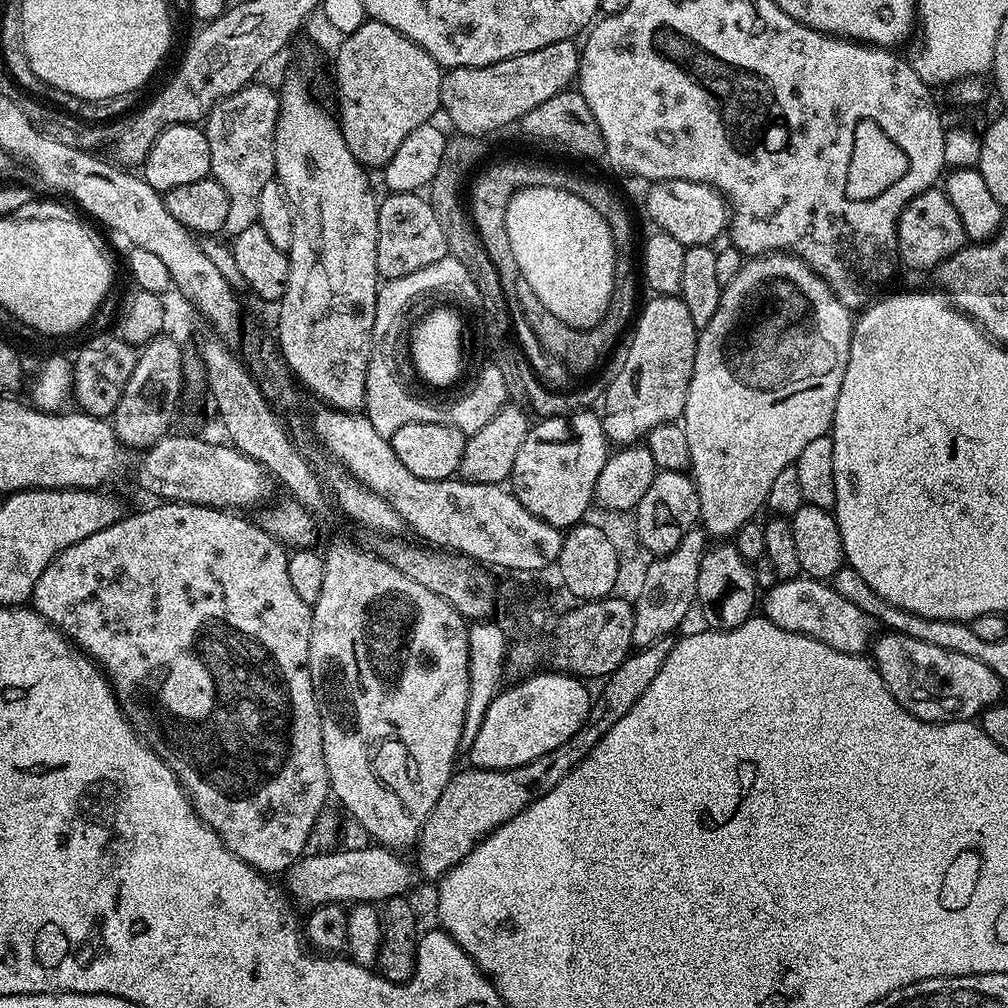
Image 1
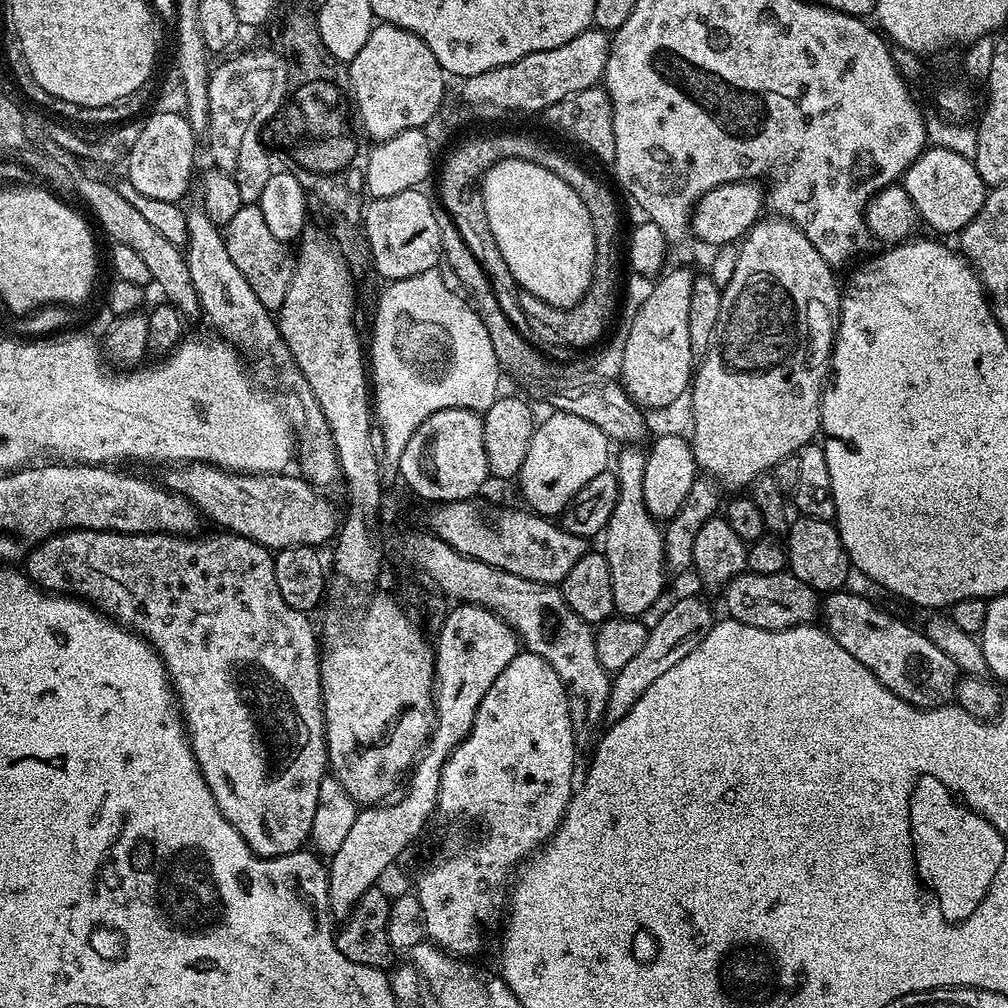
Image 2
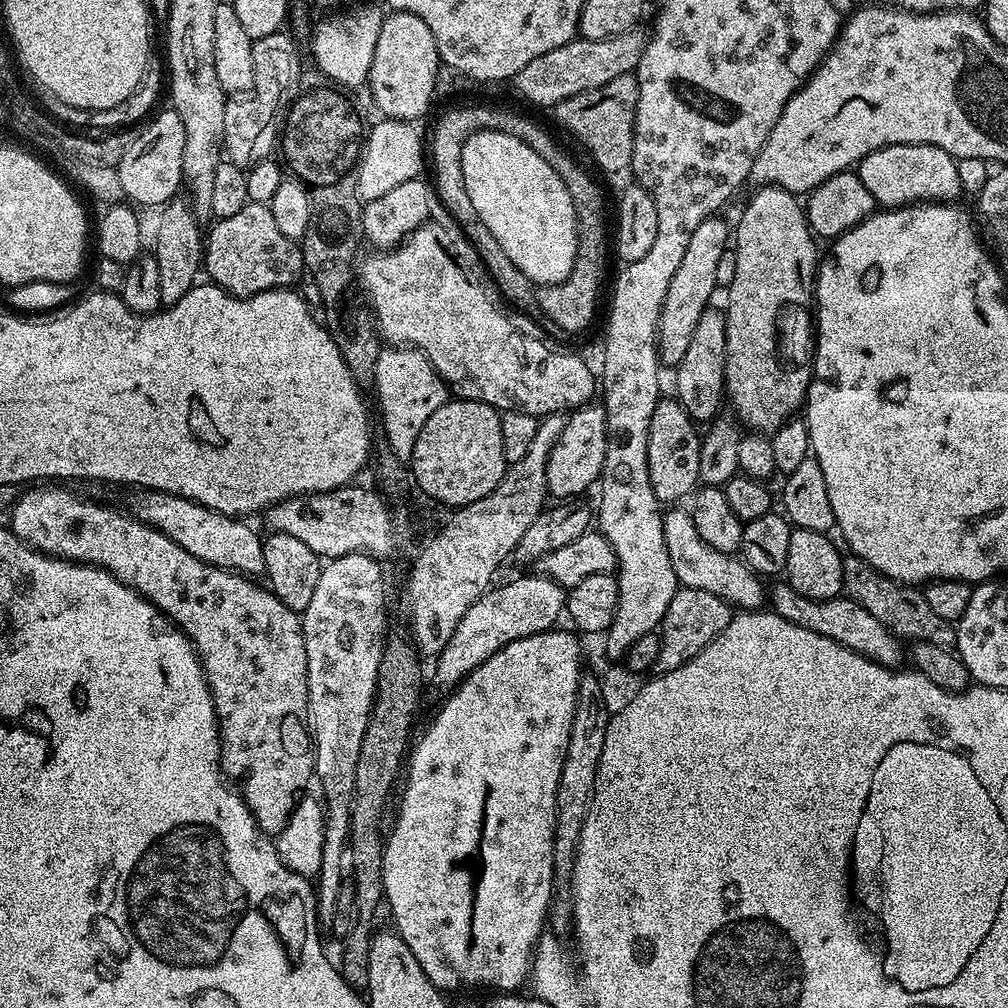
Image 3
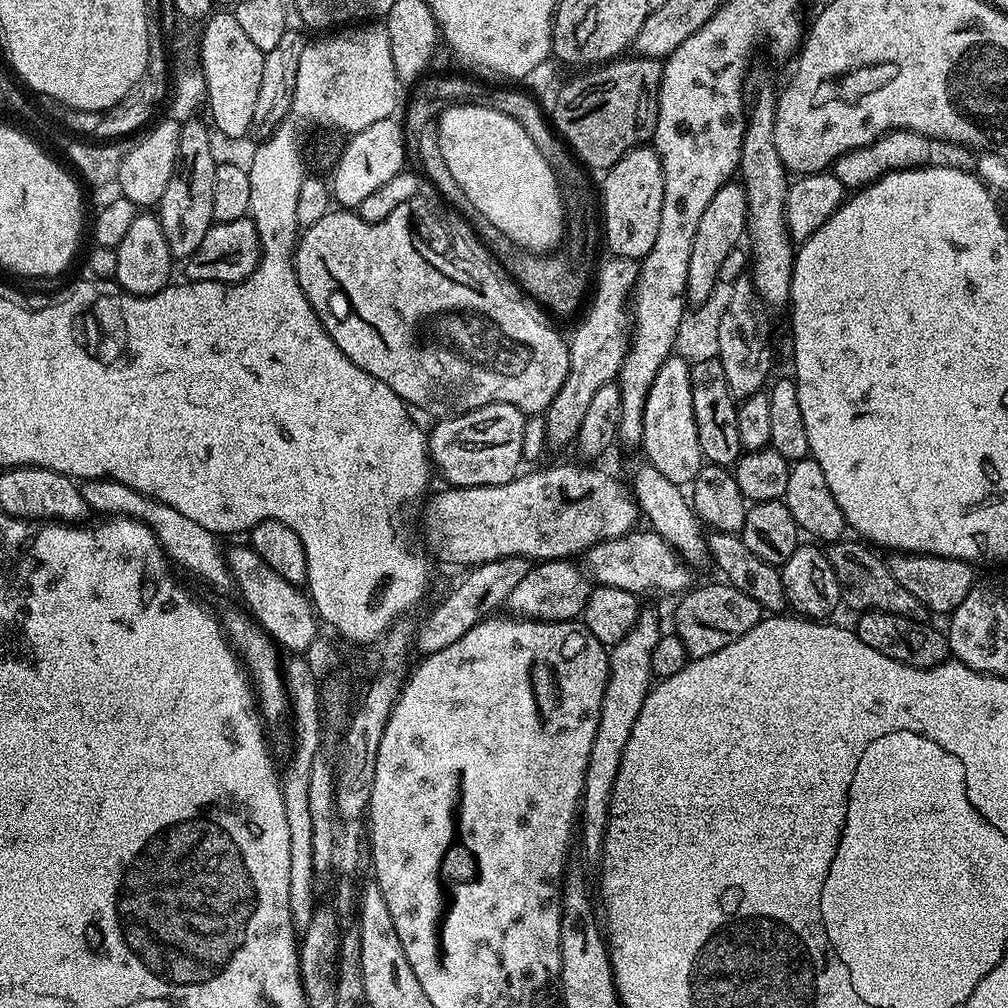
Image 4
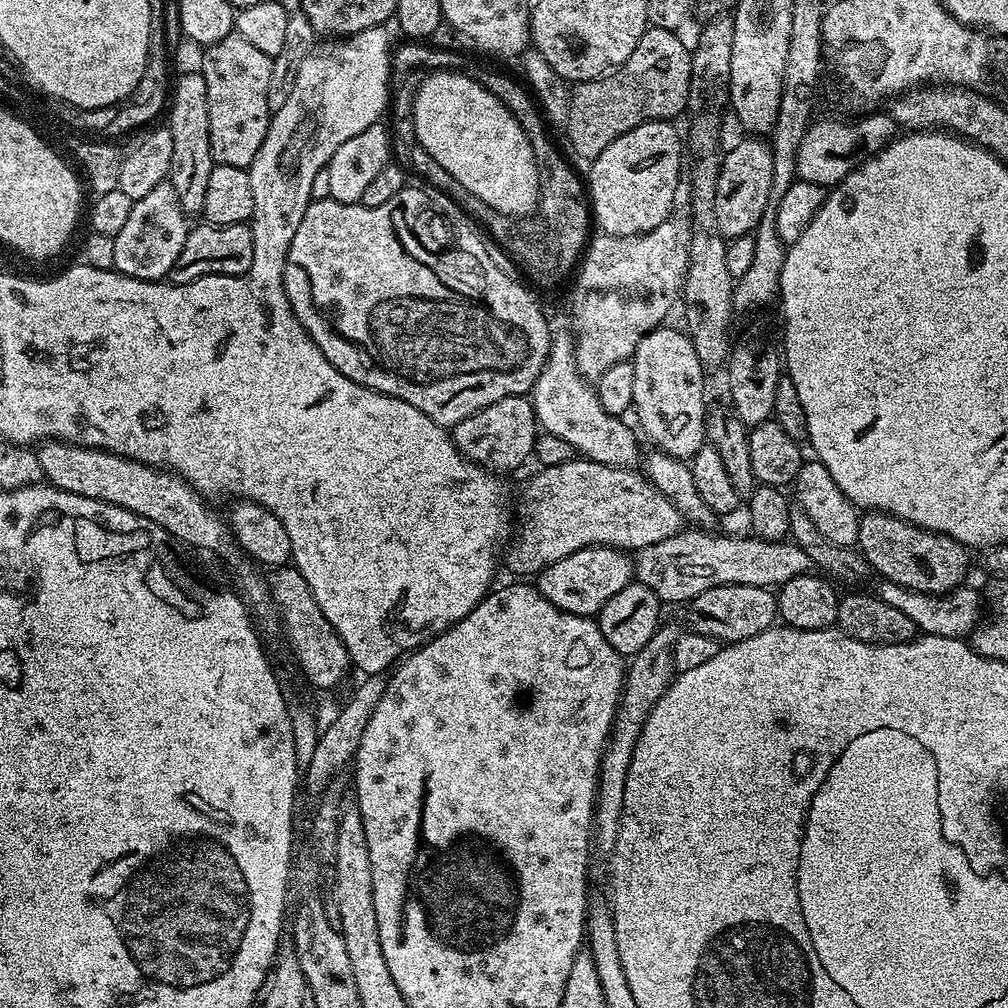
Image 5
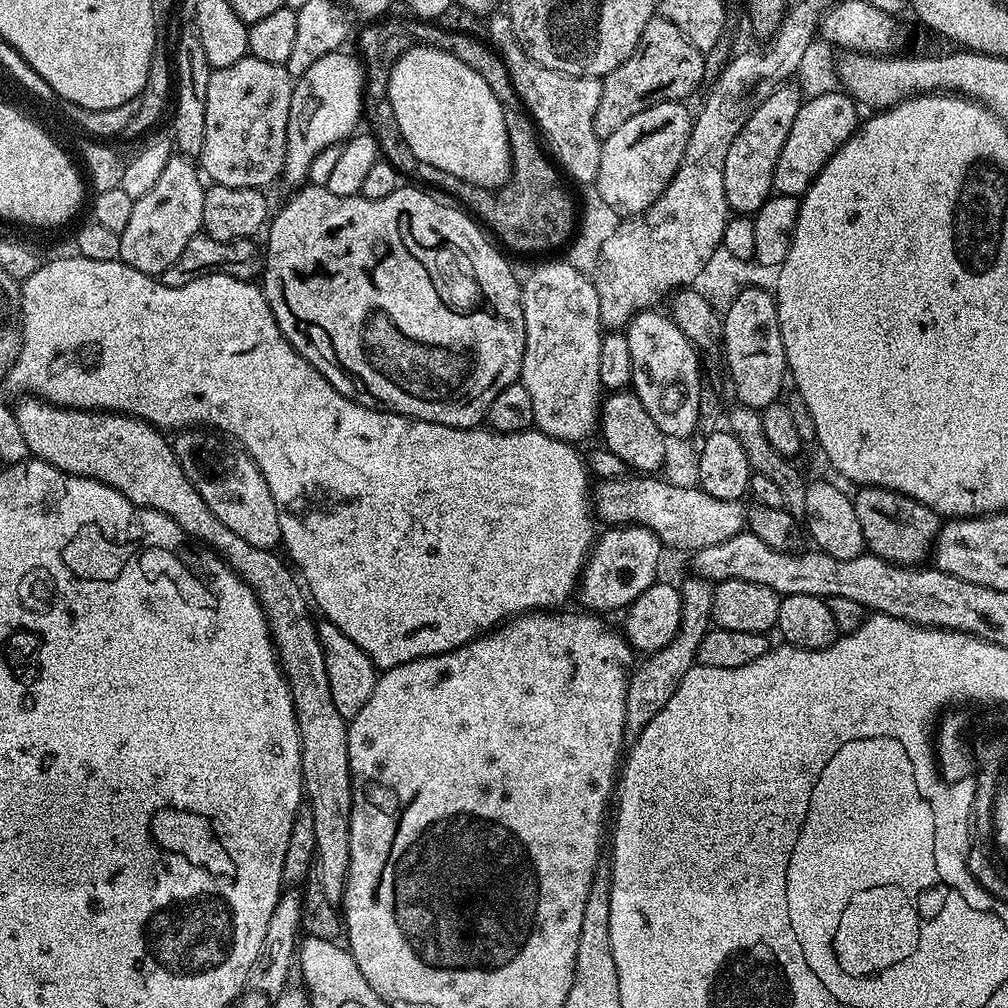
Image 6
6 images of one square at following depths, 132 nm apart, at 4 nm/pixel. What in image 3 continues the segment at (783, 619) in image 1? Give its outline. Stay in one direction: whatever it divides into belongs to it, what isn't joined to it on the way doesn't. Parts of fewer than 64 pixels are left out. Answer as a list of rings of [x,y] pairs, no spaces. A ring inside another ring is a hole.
[[[672,506],[664,512],[664,533],[670,562],[674,567],[677,583],[681,587],[709,591],[722,598],[735,609],[757,611],[766,602],[766,586],[761,577],[735,555],[718,551],[702,542],[698,530],[694,530],[691,511],[684,506]]]

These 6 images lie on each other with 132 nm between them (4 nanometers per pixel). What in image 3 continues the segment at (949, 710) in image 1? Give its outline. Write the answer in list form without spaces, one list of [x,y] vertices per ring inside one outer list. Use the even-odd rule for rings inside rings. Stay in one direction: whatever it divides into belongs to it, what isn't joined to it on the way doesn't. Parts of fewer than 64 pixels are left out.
[[[786,582],[778,583],[780,584],[776,585],[773,590],[771,587],[768,600],[771,609],[780,617],[786,618],[796,626],[801,626],[804,630],[810,630],[814,634],[822,634],[822,638],[830,638],[841,644],[842,647],[854,650],[882,666],[895,669],[901,667],[900,647],[902,647],[902,641],[900,637],[892,635],[892,631],[886,626],[882,626],[882,622],[878,622],[878,618],[874,618],[874,614],[870,614],[870,610],[862,610],[862,606],[858,606],[858,602],[847,598],[835,600],[806,598],[804,595],[798,594]]]

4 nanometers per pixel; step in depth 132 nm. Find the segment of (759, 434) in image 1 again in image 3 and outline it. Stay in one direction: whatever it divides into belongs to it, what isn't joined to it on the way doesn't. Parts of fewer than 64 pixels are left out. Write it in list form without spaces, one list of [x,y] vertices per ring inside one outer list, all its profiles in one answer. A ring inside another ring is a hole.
[[[760,186],[748,200],[740,221],[734,224],[734,251],[738,266],[734,269],[734,282],[726,290],[728,308],[726,307],[726,370],[724,371],[724,391],[727,403],[732,403],[731,411],[738,417],[745,429],[755,430],[760,434],[773,434],[786,421],[793,419],[796,412],[805,407],[808,385],[812,382],[812,357],[814,355],[814,277],[818,267],[818,252],[814,233],[808,227],[808,219],[804,217],[804,205],[793,193],[775,186]]]

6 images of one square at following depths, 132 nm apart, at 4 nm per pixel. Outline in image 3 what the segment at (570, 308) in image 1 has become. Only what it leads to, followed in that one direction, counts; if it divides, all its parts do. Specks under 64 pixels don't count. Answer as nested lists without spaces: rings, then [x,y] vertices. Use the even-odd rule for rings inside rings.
[[[482,130],[481,132],[470,134],[470,138],[464,140],[464,145],[462,146],[462,178],[466,186],[466,194],[470,194],[470,202],[474,205],[474,210],[478,210],[478,218],[484,223],[486,230],[490,230],[490,234],[494,234],[494,238],[498,238],[498,246],[502,246],[502,250],[506,250],[506,258],[510,258],[510,262],[514,262],[514,266],[518,266],[518,270],[522,270],[522,274],[526,274],[528,281],[533,284],[562,283],[574,266],[574,258],[578,250],[578,230],[576,229],[574,202],[570,202],[570,194],[556,171],[542,158],[538,158],[538,154],[534,154],[534,150],[526,141],[514,138],[505,132]]]

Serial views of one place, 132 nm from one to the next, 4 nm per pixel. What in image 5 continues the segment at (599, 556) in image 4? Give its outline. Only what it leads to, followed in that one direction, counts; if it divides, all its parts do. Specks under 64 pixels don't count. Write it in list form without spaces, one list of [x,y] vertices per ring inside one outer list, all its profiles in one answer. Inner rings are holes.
[[[681,530],[662,542],[654,542],[654,546],[639,549],[634,556],[635,579],[650,586],[662,602],[669,600],[683,605],[714,586],[749,584],[776,590],[813,567],[806,550],[788,540],[757,540],[751,534],[746,537],[712,534],[708,530]]]

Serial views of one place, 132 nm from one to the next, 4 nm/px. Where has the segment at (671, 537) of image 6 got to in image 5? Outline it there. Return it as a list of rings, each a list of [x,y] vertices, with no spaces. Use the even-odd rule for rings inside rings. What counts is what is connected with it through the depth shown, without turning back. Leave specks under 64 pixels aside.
[[[573,458],[558,466],[541,467],[536,471],[540,472],[534,473],[520,492],[518,535],[507,545],[508,568],[520,575],[517,577],[528,578],[528,575],[531,577],[538,574],[546,566],[583,548],[639,550],[654,546],[654,542],[662,542],[681,531],[682,517],[670,498],[663,496],[651,480],[633,469],[615,468],[593,460]]]

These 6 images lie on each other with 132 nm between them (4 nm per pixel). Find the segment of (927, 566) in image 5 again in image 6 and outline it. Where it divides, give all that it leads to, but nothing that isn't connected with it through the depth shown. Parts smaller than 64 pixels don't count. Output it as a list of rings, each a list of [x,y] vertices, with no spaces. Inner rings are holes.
[[[860,486],[852,496],[854,515],[862,526],[864,547],[869,553],[891,564],[920,566],[929,559],[930,545],[940,531],[942,518],[930,506],[901,492],[878,486]]]

